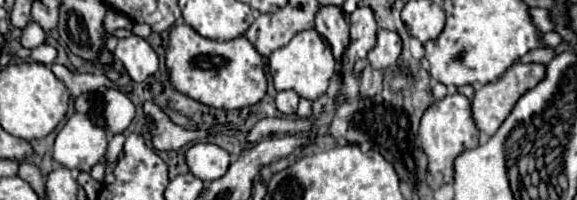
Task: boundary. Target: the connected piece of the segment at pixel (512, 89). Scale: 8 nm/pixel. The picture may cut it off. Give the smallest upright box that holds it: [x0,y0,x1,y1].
[472,63,546,135]

